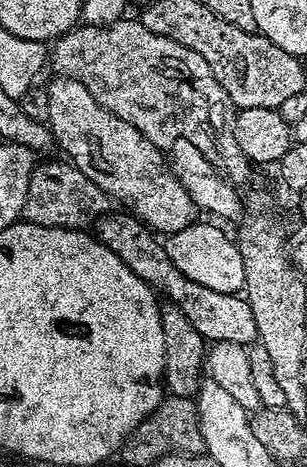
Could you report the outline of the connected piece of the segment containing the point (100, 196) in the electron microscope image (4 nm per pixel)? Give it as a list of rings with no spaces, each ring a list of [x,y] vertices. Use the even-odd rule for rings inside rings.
[[[46,162],[35,165],[32,180],[28,184],[28,196],[24,200],[22,218],[44,228],[63,230],[86,230],[93,227],[102,215],[112,210],[112,200],[76,168],[73,162]]]

